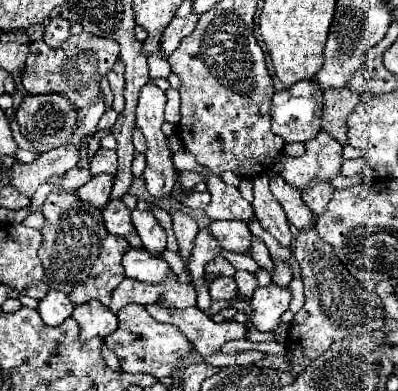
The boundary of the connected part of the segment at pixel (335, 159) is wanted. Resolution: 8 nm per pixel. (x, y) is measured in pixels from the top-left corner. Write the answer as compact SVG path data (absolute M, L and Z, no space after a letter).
M324 130L306 142L306 154L300 158L288 158L282 164L282 178L304 190L314 178L332 180L336 174L340 174L342 166L342 146Z

